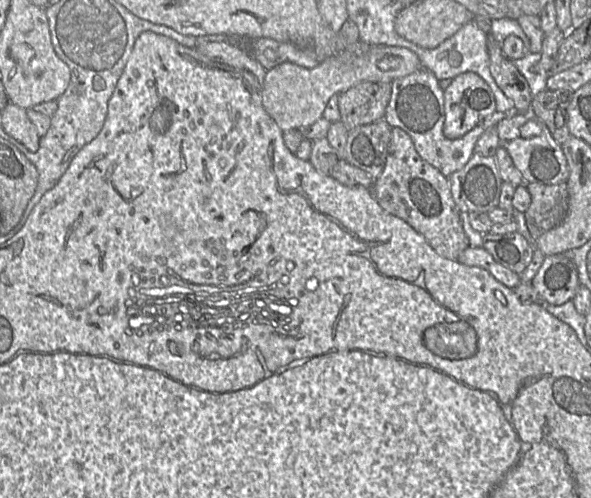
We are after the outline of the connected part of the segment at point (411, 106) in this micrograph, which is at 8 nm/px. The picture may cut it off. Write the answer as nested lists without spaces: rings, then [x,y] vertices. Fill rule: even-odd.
[[[420,69],[408,76],[391,83],[391,98],[384,118],[393,128],[401,128],[412,139],[415,150],[420,157],[439,170],[445,177],[461,170],[474,154],[474,147],[479,137],[490,127],[500,121],[520,114],[515,107],[507,113],[494,112],[485,117],[476,127],[459,139],[450,140],[443,134],[444,94],[439,80],[427,69]]]

